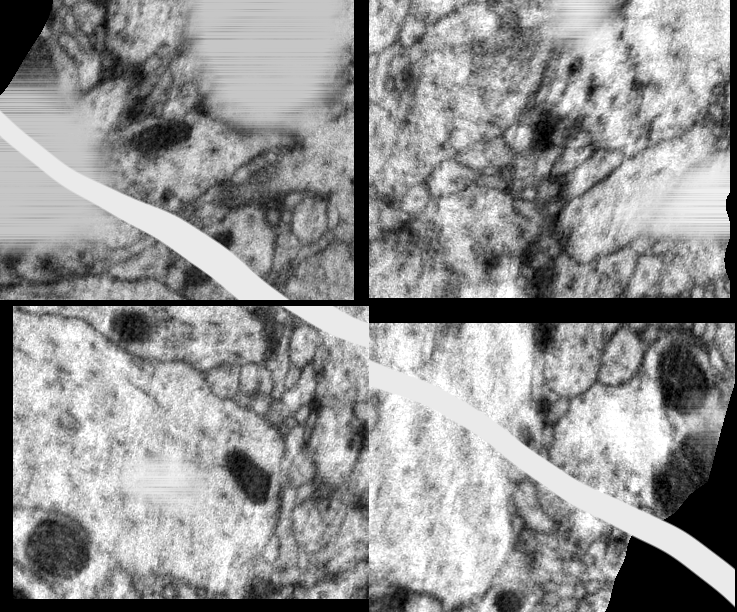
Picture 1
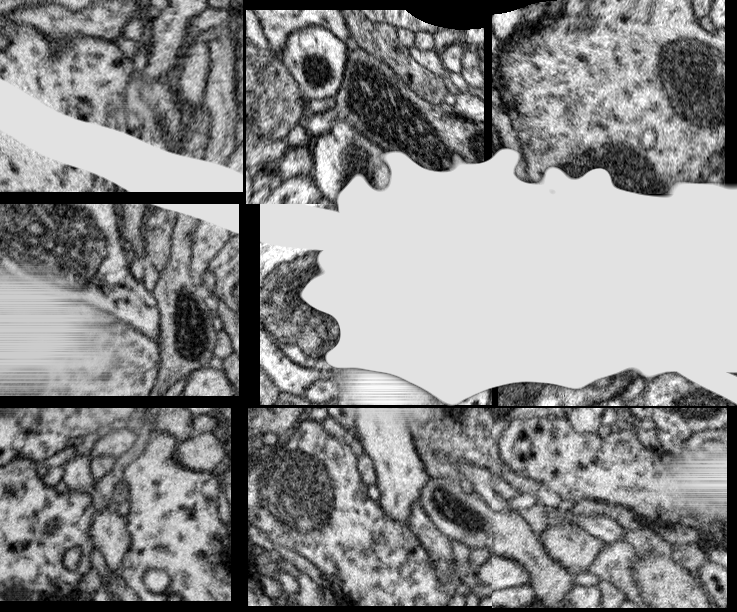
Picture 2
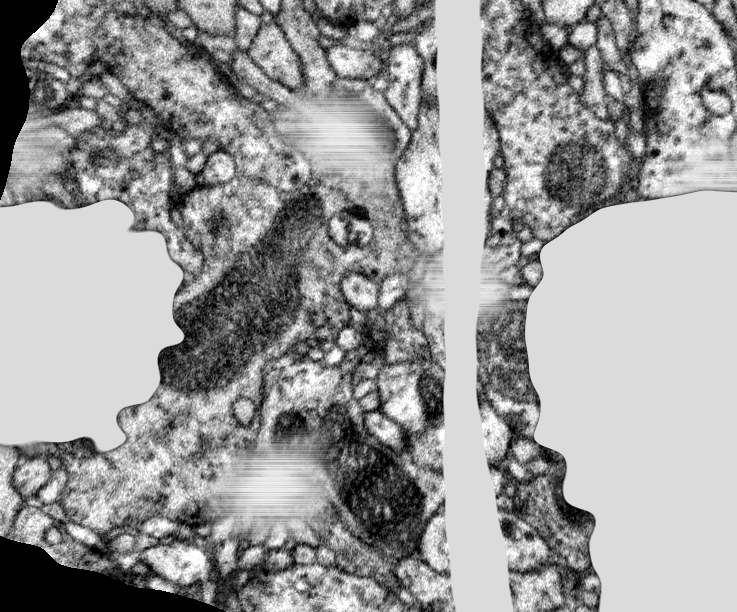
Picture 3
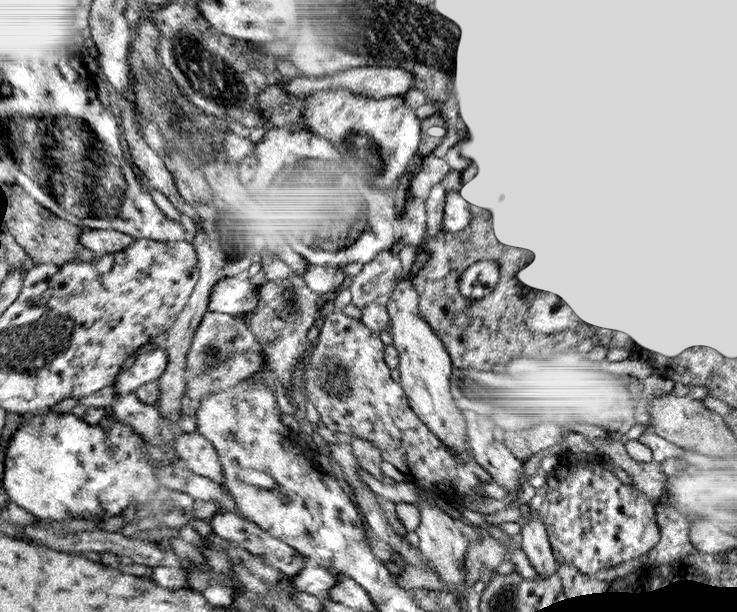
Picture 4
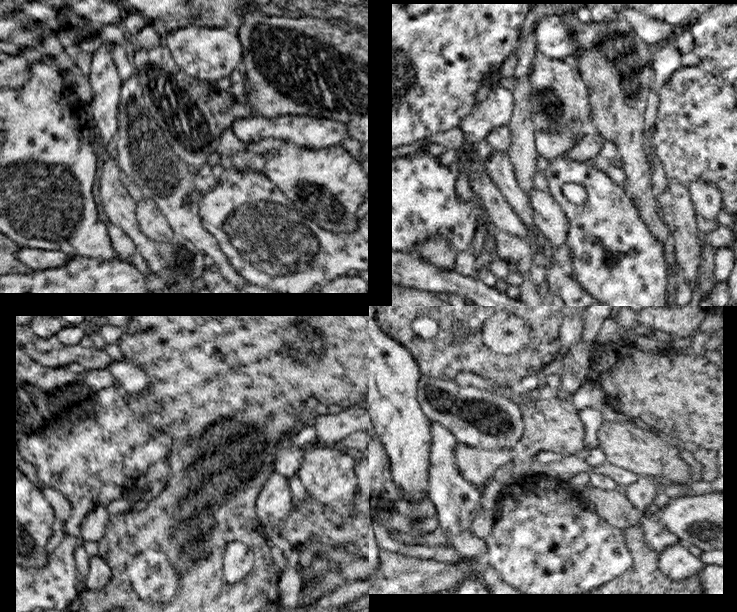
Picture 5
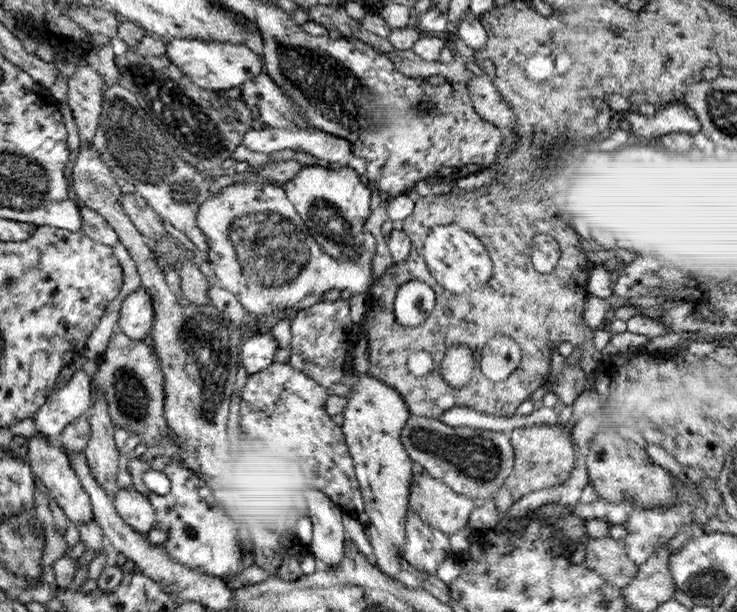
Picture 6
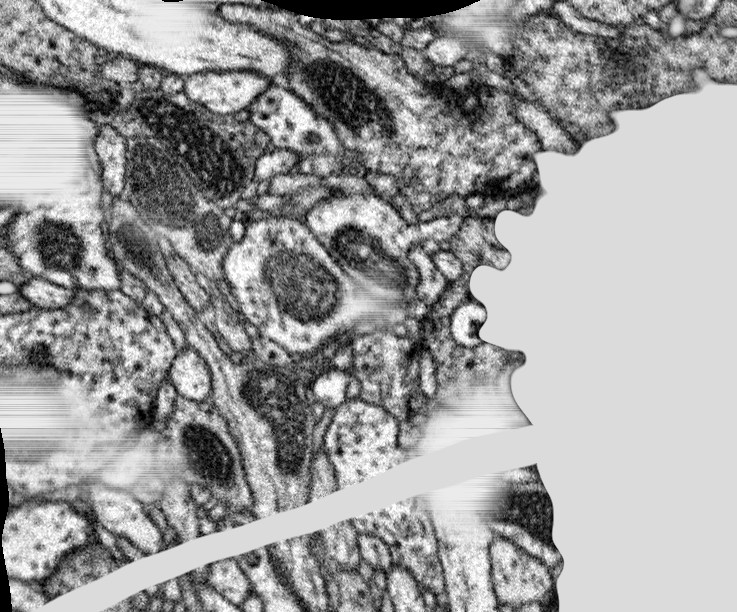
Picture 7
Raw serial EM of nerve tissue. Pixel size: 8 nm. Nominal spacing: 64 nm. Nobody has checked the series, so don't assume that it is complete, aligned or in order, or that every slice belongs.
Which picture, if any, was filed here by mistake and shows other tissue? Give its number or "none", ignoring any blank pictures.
1

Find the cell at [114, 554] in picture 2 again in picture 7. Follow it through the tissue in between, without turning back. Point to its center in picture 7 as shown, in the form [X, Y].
[225, 577]

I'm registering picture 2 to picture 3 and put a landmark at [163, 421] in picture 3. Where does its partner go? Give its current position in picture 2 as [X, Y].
[614, 107]

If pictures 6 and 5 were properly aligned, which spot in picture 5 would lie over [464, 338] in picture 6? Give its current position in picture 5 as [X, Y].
[468, 311]

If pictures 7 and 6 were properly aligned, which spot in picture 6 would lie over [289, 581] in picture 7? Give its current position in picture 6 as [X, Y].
[201, 503]

